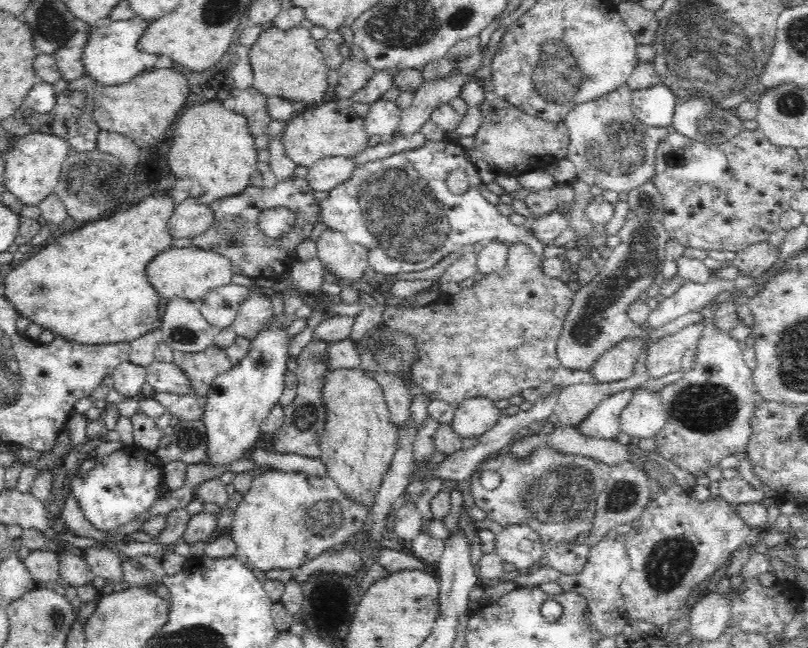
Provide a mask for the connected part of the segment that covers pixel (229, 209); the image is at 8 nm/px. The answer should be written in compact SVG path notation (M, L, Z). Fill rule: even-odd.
M292 177L278 181L272 188L248 186L237 195L214 201L209 205L213 221L206 232L193 238L191 246L202 251L219 254L230 261L233 274L243 274L253 279L266 277L276 279L282 272L289 271L298 262L296 248L311 236L319 215L314 190L305 178ZM274 207L286 207L296 213L298 224L282 239L273 240L259 226L261 212Z

